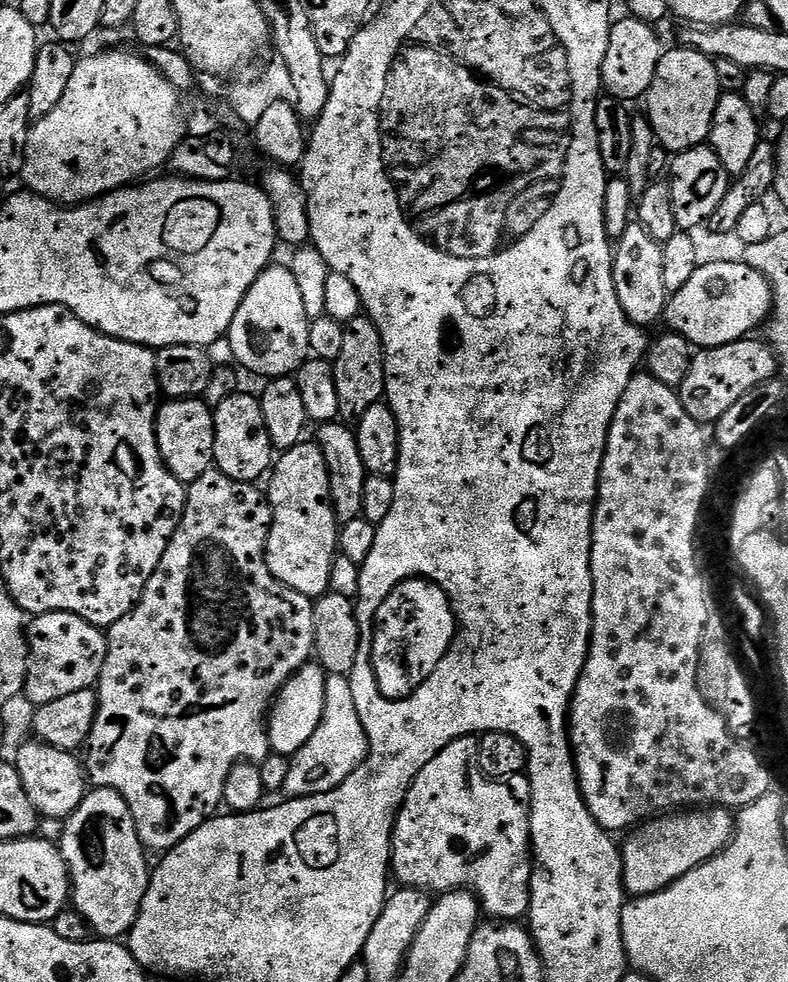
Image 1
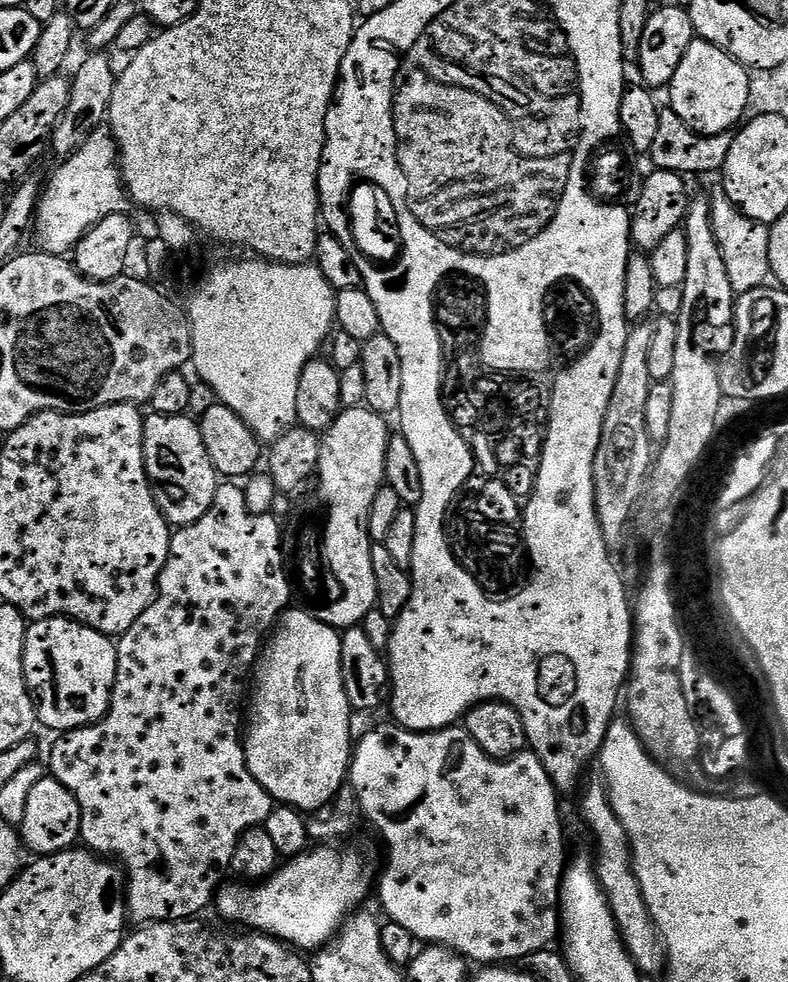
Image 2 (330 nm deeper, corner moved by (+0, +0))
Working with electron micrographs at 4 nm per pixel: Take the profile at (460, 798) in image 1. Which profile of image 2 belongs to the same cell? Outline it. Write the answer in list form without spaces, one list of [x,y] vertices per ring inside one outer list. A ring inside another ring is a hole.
[[[395,722],[380,724],[372,728],[364,737],[359,737],[355,745],[350,765],[350,786],[356,791],[363,819],[368,819],[376,827],[378,835],[388,847],[388,861],[384,864],[384,873],[378,876],[380,904],[384,907],[387,919],[391,923],[410,930],[418,942],[428,946],[449,948],[463,956],[465,961],[477,960],[480,966],[500,966],[505,962],[522,962],[530,954],[549,947],[552,939],[562,932],[560,919],[560,883],[564,881],[566,856],[564,860],[564,824],[560,821],[560,800],[558,789],[546,774],[542,762],[531,750],[518,753],[509,760],[490,758],[470,738],[463,726],[443,728],[437,732],[412,732]]]

